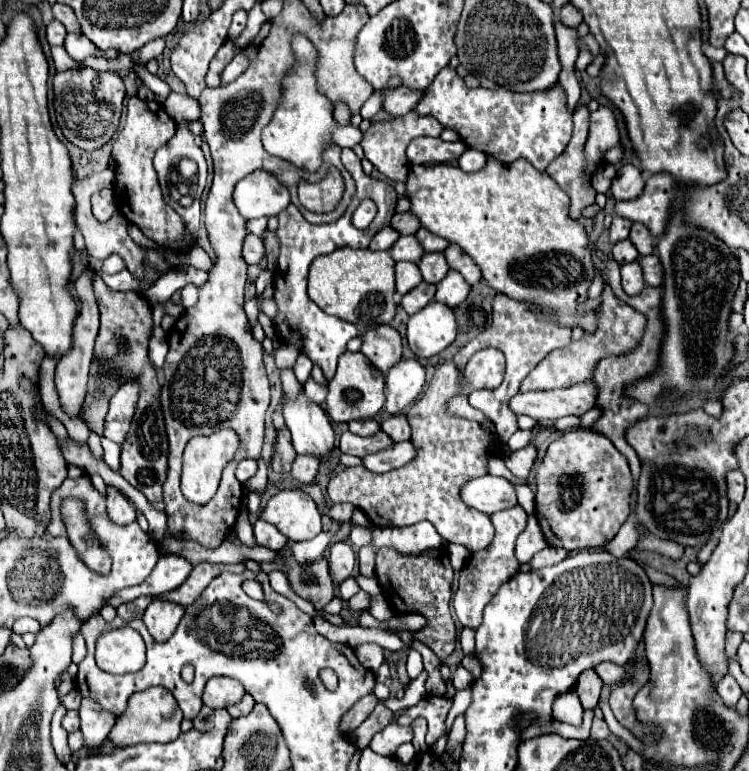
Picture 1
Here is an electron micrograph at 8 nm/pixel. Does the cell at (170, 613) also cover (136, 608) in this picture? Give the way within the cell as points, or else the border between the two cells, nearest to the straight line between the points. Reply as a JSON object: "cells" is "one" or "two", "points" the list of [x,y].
{"cells":"two","points":[[142,620],[143,615],[147,610],[147,607],[157,597]]}

